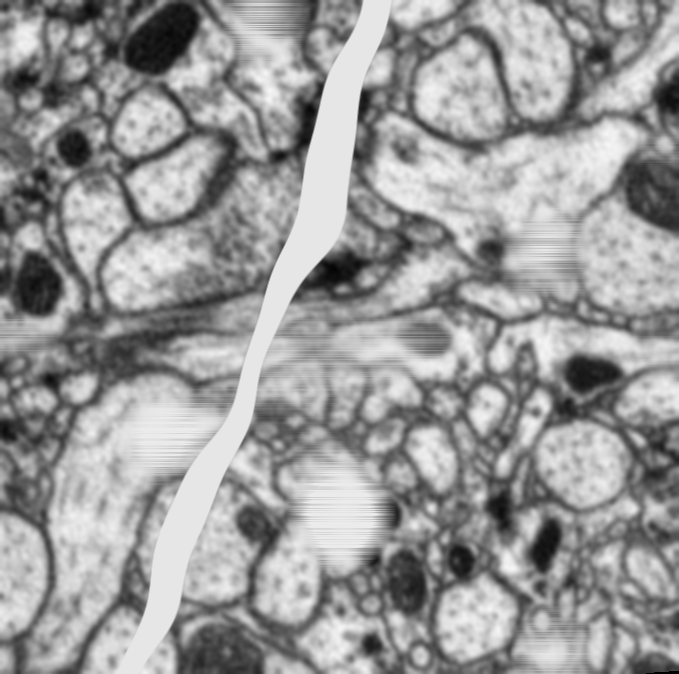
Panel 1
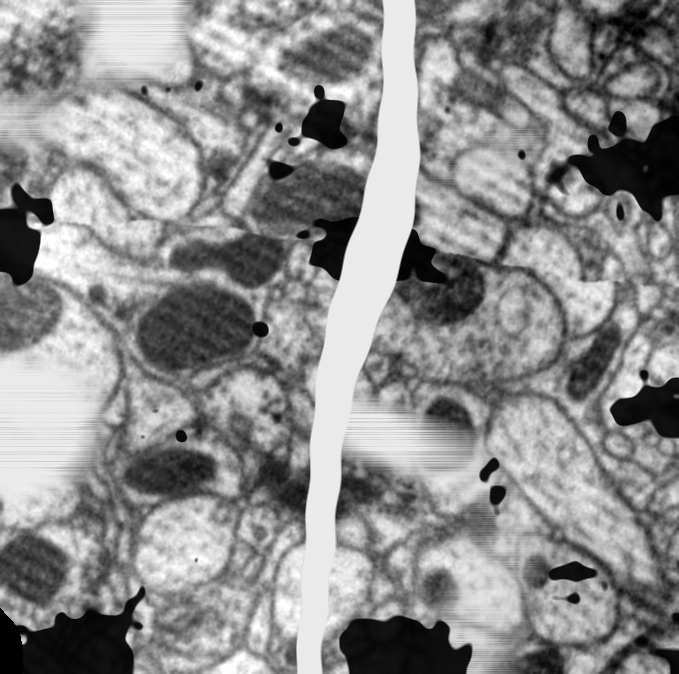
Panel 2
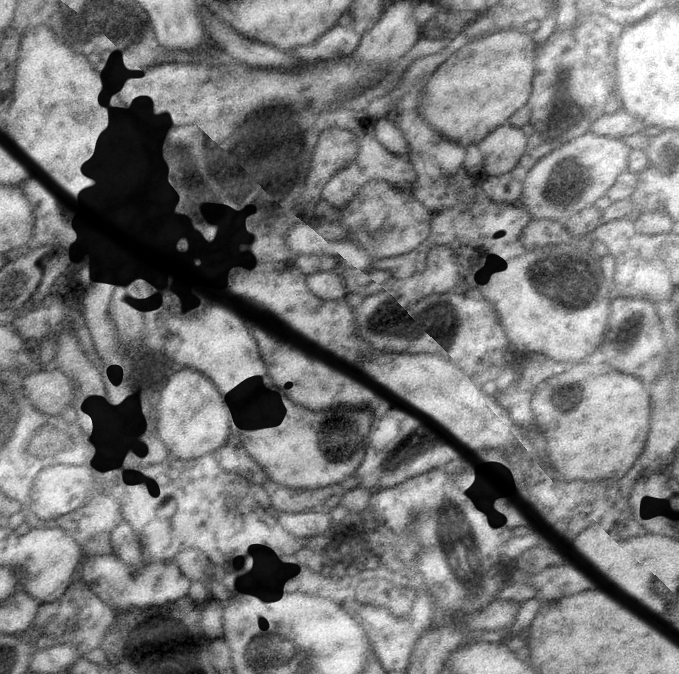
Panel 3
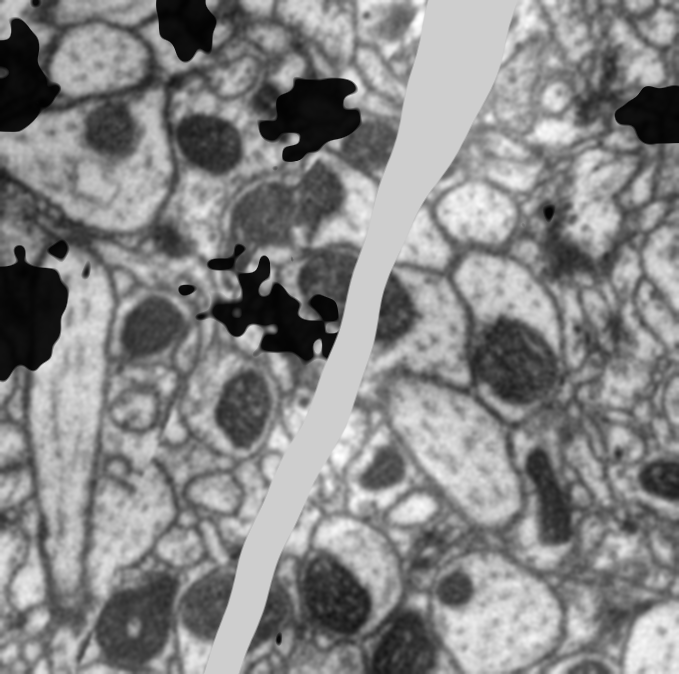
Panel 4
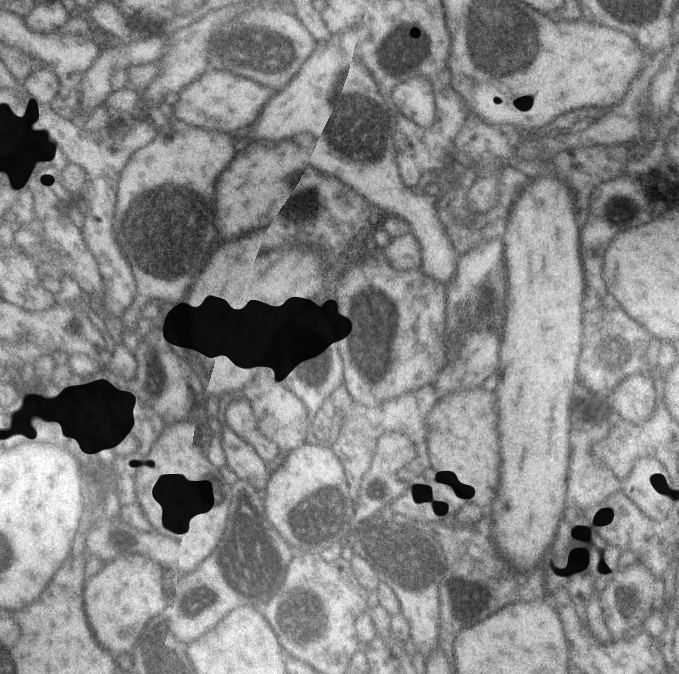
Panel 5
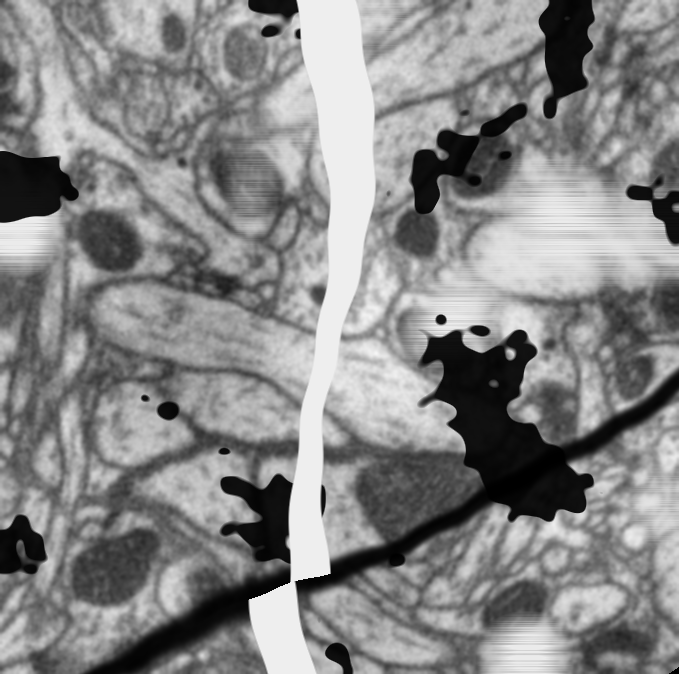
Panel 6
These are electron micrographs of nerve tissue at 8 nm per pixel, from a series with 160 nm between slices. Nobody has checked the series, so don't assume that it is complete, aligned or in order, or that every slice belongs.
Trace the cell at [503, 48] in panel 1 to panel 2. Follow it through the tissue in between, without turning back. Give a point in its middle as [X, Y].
[81, 206]

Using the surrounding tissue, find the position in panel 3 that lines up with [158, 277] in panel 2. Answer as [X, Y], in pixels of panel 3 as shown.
[223, 126]

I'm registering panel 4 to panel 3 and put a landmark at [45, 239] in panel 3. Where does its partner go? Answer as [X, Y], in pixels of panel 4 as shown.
[237, 105]

